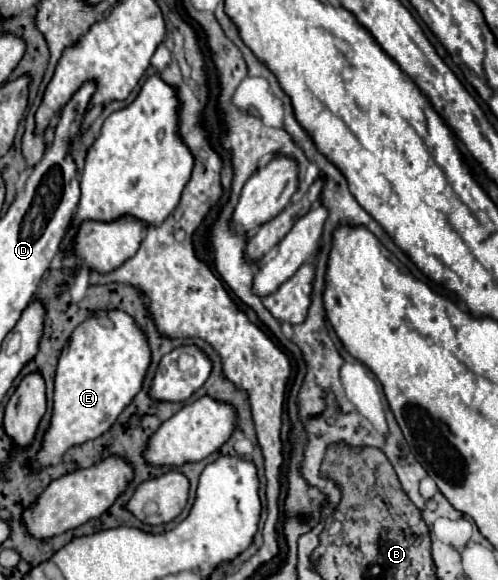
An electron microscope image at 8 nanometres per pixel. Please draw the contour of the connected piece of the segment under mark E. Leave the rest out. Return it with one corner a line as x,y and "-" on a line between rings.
117,308
97,310
83,324
79,324
59,356
53,418
45,434
43,448
37,454
37,468
43,464
61,462
67,448
107,432
117,416
141,392
149,364
151,348
147,336
127,312

